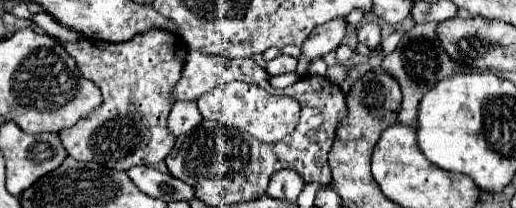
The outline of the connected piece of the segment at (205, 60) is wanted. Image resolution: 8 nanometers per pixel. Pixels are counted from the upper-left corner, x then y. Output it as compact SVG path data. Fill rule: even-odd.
M188 47L188 55L186 55L186 61L184 61L184 67L182 67L182 77L180 81L174 85L174 91L172 91L172 99L174 103L178 101L192 101L197 100L207 93L218 87L218 85L224 85L224 83L230 83L234 79L240 79L240 77L250 77L250 83L254 85L260 85L262 89L270 89L270 83L268 83L268 73L256 63L256 61L250 61L250 59L226 59L226 57L218 57L218 55L208 55L208 53L202 53L198 49L192 49Z

